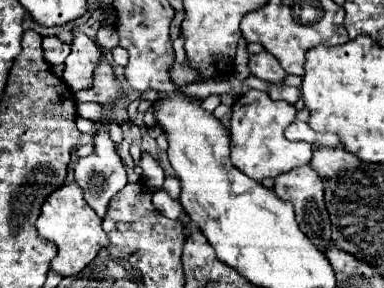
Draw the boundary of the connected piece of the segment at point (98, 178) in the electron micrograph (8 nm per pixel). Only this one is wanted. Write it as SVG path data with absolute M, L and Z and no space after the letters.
M99 130L95 134L95 152L75 164L75 182L83 190L87 204L99 216L105 216L109 200L127 184L125 164L115 152L109 132Z

